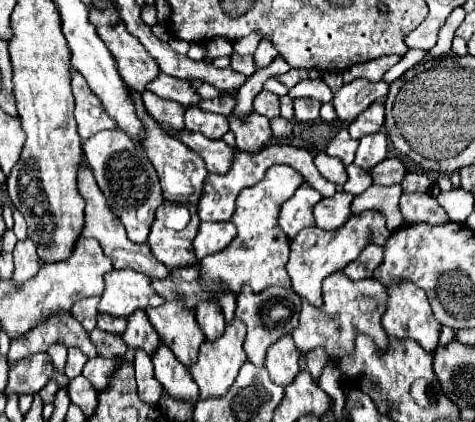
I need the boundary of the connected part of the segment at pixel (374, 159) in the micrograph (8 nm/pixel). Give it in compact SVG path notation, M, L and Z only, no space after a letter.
M376 132L372 136L362 136L354 164L364 170L370 170L372 166L376 166L386 158L386 152L388 152L388 140L382 132Z

